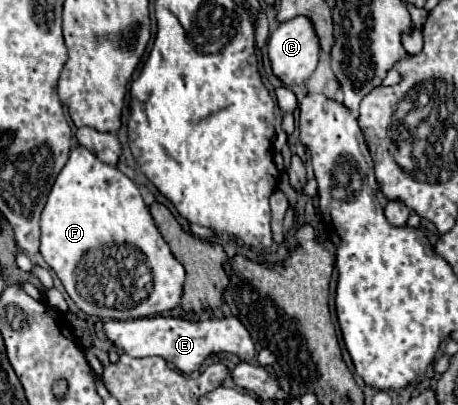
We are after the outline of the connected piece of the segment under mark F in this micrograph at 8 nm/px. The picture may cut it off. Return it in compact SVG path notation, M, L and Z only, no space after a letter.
M83 146L71 150L41 212L41 254L85 314L135 320L181 304L185 270L161 238L139 188Z

